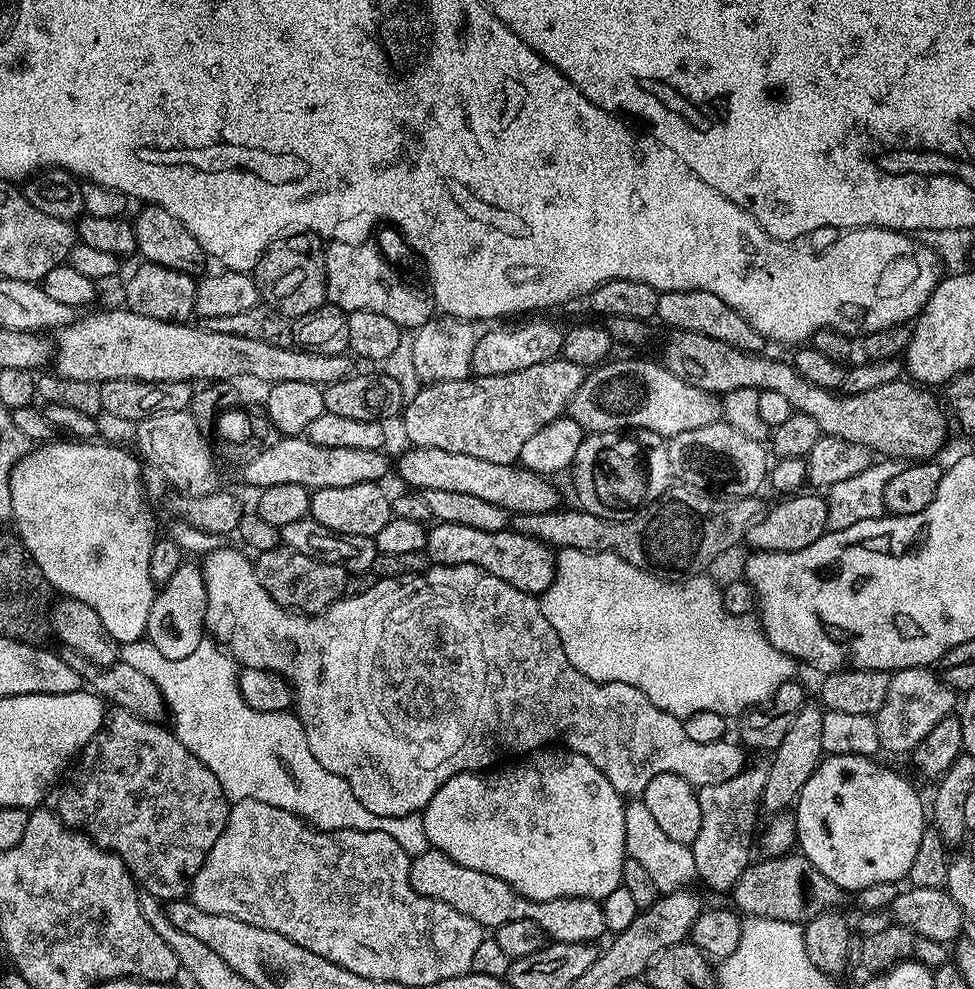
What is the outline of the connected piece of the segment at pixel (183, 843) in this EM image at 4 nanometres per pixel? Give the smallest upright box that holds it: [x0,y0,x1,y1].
[54,710,230,902]

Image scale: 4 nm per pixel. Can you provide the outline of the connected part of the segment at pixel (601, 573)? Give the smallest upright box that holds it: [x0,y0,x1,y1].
[539,548,798,718]

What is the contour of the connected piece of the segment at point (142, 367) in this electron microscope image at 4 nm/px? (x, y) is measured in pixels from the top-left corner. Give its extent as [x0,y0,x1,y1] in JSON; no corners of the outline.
[54,307,354,386]

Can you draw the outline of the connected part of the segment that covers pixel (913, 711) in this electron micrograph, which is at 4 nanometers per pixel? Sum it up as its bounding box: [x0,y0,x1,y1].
[874,667,958,753]

